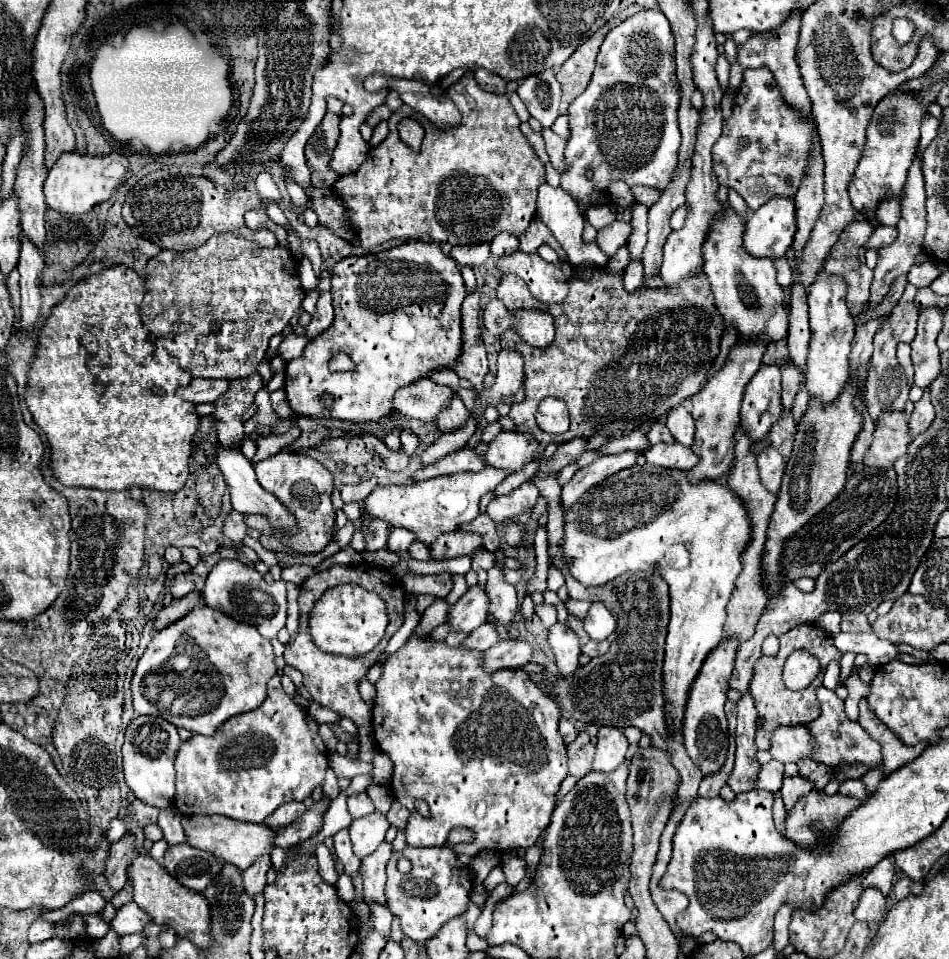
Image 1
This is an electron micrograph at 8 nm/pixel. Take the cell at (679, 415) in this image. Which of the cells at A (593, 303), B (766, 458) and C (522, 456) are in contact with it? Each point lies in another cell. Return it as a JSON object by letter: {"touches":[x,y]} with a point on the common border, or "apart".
{"A":{"touches":[676,407]},"B":"apart","C":"apart"}

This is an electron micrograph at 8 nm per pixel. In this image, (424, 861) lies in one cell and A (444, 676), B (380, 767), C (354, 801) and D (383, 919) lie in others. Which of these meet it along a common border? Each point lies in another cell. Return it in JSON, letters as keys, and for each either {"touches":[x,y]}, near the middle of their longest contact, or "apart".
{"A":{"touches":[427,846]},"B":"apart","C":"apart","D":{"touches":[390,911]}}

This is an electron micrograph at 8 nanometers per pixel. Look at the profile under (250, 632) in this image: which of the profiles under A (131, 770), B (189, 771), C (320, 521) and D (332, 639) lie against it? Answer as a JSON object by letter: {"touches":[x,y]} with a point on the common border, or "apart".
{"A":{"touches":[159,717]},"B":{"touches":[238,714]},"C":"apart","D":"apart"}

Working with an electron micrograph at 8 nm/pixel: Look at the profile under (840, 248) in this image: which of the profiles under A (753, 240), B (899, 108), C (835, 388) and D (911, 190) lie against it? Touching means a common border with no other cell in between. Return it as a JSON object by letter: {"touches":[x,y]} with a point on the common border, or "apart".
{"A":"apart","B":{"touches":[870,222]},"C":{"touches":[845,290]},"D":{"touches":[870,289]}}

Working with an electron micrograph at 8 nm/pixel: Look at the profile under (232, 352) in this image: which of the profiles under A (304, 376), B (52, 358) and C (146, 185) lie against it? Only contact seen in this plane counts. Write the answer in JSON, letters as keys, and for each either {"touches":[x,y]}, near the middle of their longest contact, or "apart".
{"A":"apart","B":{"touches":[154,337]},"C":{"touches":[220,233]}}

